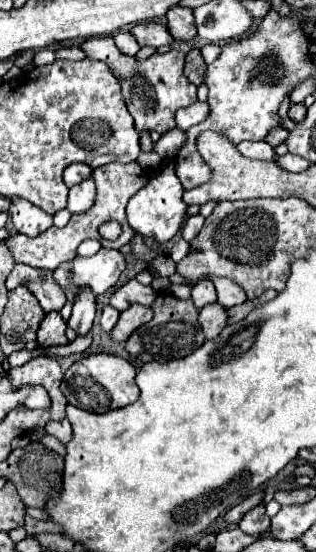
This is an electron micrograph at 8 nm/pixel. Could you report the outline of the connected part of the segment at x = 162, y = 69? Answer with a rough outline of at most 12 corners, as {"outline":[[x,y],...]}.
{"outline":[[111,35],[87,39],[89,59],[121,77],[137,131],[175,129],[175,111],[197,101],[183,51],[145,61]]}

